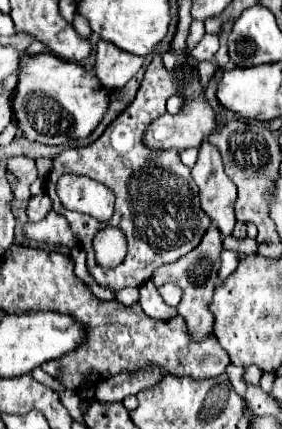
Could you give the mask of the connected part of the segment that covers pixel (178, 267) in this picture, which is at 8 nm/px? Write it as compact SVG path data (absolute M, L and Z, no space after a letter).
M211 225L209 231L205 233L203 241L185 257L177 259L175 263L169 263L165 267L159 267L153 273L153 281L157 287L165 283L175 283L183 289L183 299L185 299L185 309L181 309L181 317L187 323L189 337L199 343L209 337L213 337L213 313L209 311L209 303L213 297L213 289L217 285L217 267L219 267L219 253L221 253L221 233Z

